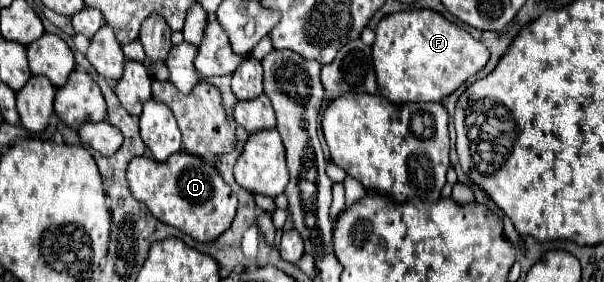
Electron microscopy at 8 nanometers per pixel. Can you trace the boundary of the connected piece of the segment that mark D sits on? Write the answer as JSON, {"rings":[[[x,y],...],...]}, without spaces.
{"rings":[[[183,151],[171,155],[165,163],[155,161],[151,155],[133,157],[127,167],[127,183],[133,197],[145,203],[159,221],[185,231],[197,241],[215,241],[231,227],[237,211],[237,197],[219,177],[219,171]]]}

